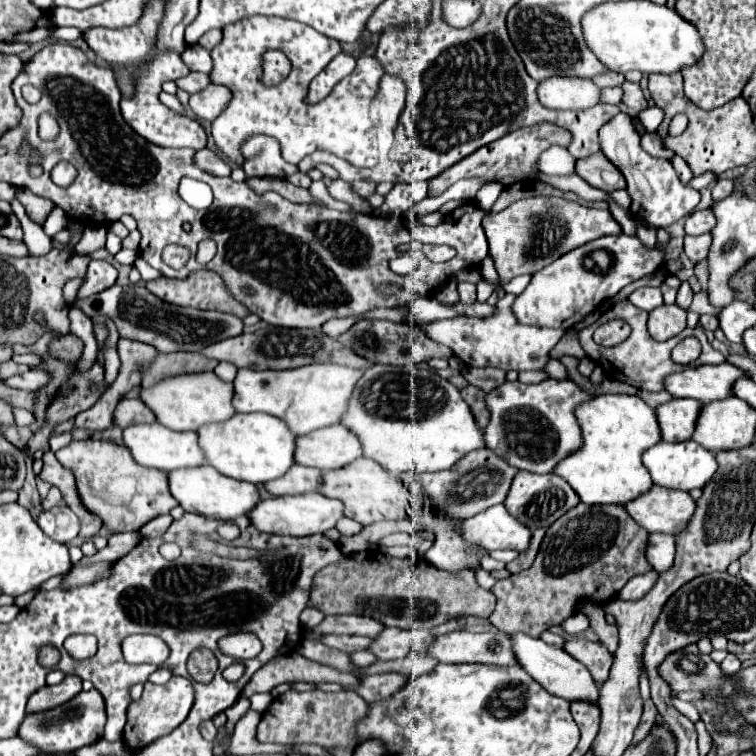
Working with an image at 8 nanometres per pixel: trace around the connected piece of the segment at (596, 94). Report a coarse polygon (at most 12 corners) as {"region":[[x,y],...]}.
{"region":[[546,79],[538,85],[548,109],[582,111],[600,103],[588,79]]}

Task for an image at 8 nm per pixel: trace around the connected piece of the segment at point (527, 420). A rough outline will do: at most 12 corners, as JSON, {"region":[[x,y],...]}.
{"region":[[570,379],[504,383],[486,397],[486,445],[552,473],[582,447]]}

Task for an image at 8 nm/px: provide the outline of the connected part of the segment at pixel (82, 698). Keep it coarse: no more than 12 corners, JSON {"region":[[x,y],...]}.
{"region":[[100,691],[78,693],[18,735],[44,753],[70,753],[102,739]]}

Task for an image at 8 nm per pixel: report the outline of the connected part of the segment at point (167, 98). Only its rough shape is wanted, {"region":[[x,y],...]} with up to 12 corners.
{"region":[[160,93],[160,101],[178,115],[185,110],[176,95]]}

